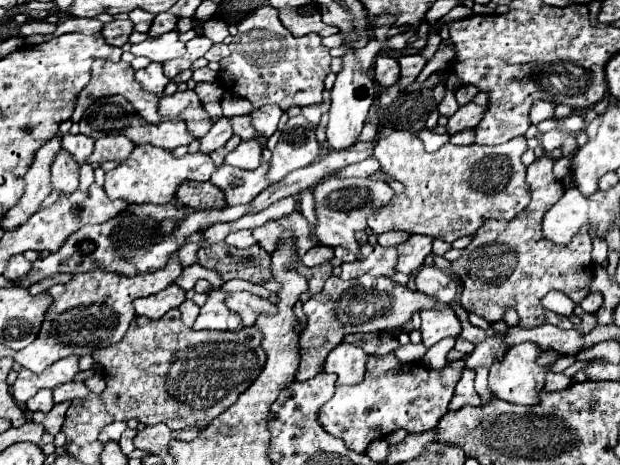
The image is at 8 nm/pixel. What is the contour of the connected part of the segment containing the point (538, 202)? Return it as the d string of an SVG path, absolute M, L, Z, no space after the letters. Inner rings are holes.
M543 155L527 167L527 183L531 193L531 203L513 221L487 221L479 233L473 235L471 243L465 247L463 255L451 263L451 271L463 281L461 305L467 313L475 313L489 323L499 321L507 307L515 307L519 313L519 325L523 329L533 329L539 325L555 325L561 329L575 329L579 333L589 333L597 325L595 315L585 315L579 303L587 297L593 281L591 263L591 237L587 229L581 229L567 245L555 245L543 237L543 215L559 197L563 197L563 183L553 175L555 159ZM549 291L563 291L575 303L575 315L581 319L579 325L571 319L547 311L541 299Z

